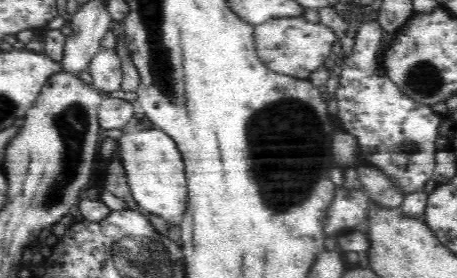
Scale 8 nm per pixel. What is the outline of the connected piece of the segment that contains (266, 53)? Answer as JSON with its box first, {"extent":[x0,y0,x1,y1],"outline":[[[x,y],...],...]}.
{"extent":[254,18,337,78],"outline":[[[273,18],[254,26],[254,46],[258,58],[270,70],[290,76],[308,78],[312,71],[323,65],[331,45],[337,41],[333,32],[320,23],[313,25],[304,18]]]}

